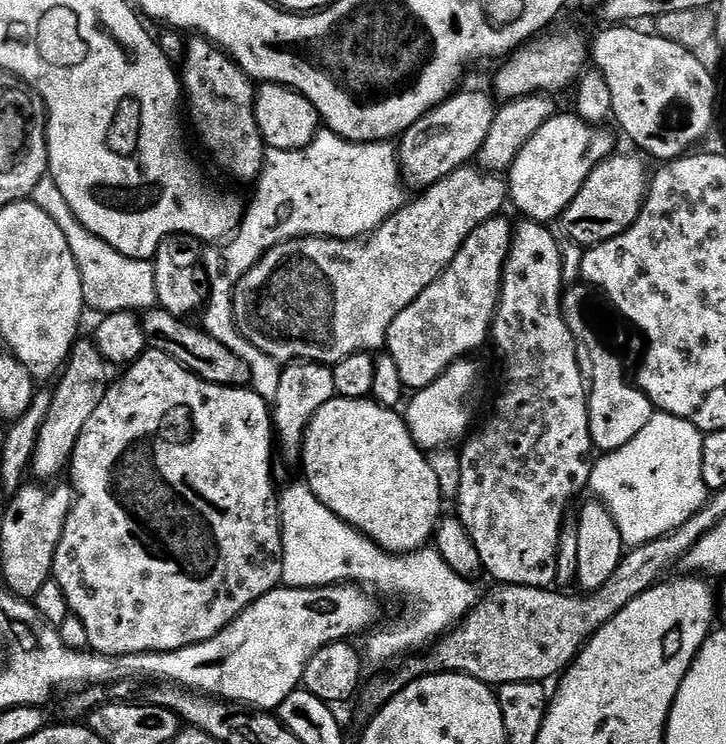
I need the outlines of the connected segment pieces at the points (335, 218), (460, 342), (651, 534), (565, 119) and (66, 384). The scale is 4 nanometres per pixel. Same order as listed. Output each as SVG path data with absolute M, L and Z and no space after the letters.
M321 130L304 148L268 148L256 186L256 197L252 204L250 200L240 227L231 237L229 260L221 268L211 269L202 327L240 356L248 367L251 387L262 399L272 402L276 399L282 364L253 344L236 326L232 298L240 277L260 261L277 237L280 240L298 240L302 236L358 240L371 236L404 207L406 181L395 143L371 140L364 144L361 140L347 140L336 132Z
M503 215L492 217L492 219L482 222L471 234L469 234L466 242L460 247L460 250L454 262L450 264L448 269L444 271L442 275L436 279L430 286L426 286L426 290L422 290L422 294L418 294L418 298L414 298L414 302L410 302L410 306L406 306L406 310L402 310L402 314L398 314L398 318L394 318L394 322L390 326L388 331L388 343L386 345L386 352L392 355L392 364L396 367L396 372L400 375L400 380L405 384L406 387L412 388L411 390L419 390L430 386L430 382L434 382L439 376L444 373L451 364L456 364L459 360L471 357L471 352L476 352L484 343L488 340L488 335L492 332L492 320L497 319L498 309L500 307L500 290L504 286L504 263L508 261L508 255L512 249L512 237L514 235L513 225L507 224L504 221Z
M656 410L626 446L601 455L593 463L591 495L610 510L629 549L668 536L708 501L710 493L702 482L704 437L705 433L690 422Z
M560 112L552 116L550 121L546 122L529 142L526 142L526 146L519 152L518 158L508 171L509 199L513 206L515 204L517 210L522 212L520 214L540 223L550 224L554 219L557 221L570 202L577 197L578 191L581 190L593 169L613 155L615 148L612 147L615 146L616 140L606 129L607 127L604 126L588 124L574 112L569 112L569 114Z
M77 339L76 347L72 349L72 355L69 356L62 375L55 381L57 384L52 392L52 405L48 408L44 421L40 424L40 431L36 434L30 472L31 475L41 476L36 478L44 482L51 481L48 480L51 476L56 476L63 468L65 471L69 467L72 451L76 449L76 443L86 422L90 422L90 414L98 410L98 402L102 402L110 387L110 365L105 360L104 353L91 339L84 339Z

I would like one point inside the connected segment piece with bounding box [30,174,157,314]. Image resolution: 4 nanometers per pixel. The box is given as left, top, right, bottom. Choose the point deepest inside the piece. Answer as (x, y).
(111, 281)

